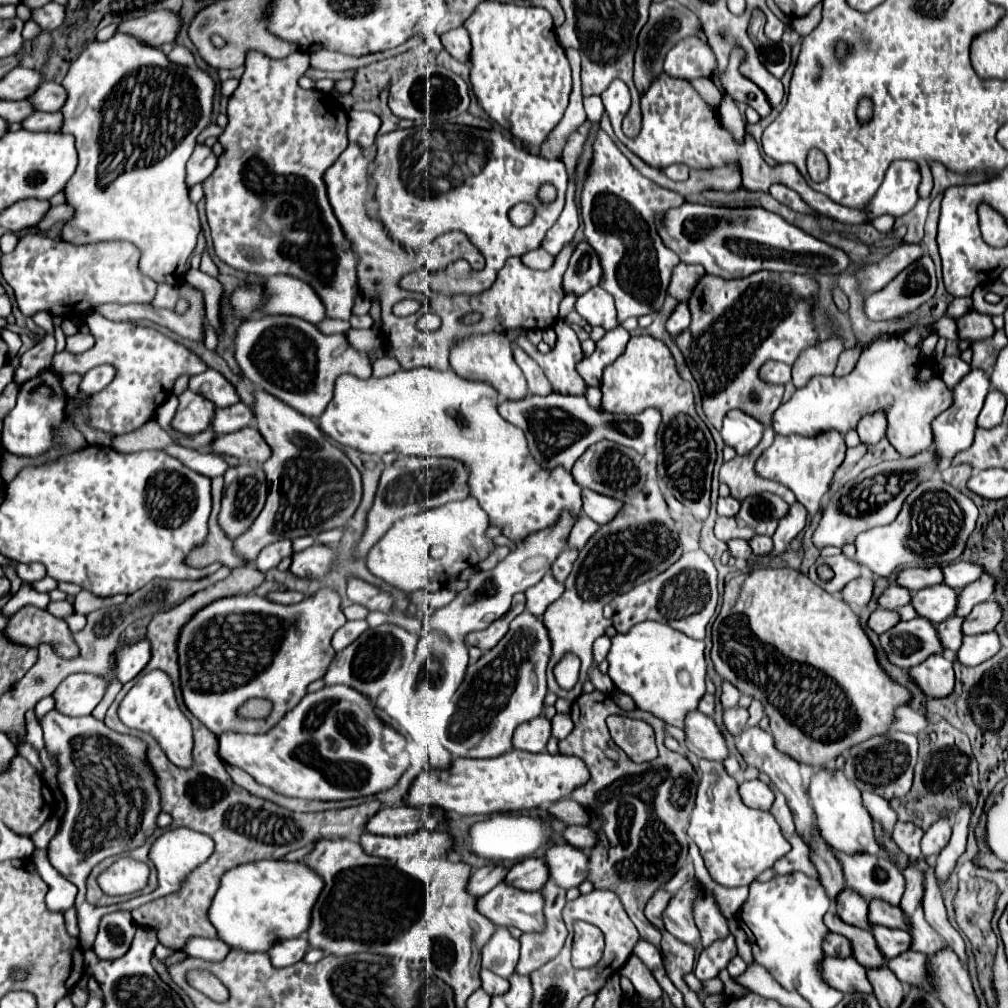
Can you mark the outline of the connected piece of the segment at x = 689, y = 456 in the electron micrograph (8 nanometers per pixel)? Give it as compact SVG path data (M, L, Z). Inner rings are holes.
M633 335L625 351L605 367L601 377L601 407L613 413L639 413L639 409L661 409L661 425L657 437L657 471L671 493L699 519L709 515L711 473L715 463L715 443L695 413L691 385L679 377L671 351L649 335Z

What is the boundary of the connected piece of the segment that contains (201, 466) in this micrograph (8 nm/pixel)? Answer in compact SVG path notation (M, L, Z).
M169 445L163 449L167 455L179 459L183 465L187 465L189 469L213 479L213 477L219 477L227 471L227 463L223 457L215 455L215 453L201 453L201 451L195 451L195 449L189 449L189 447L181 447L181 445Z

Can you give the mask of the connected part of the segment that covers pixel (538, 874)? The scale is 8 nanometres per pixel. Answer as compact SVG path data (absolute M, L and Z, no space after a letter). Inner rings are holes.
M529 857L529 859L515 863L505 875L503 883L513 885L521 891L539 891L547 879L549 879L549 869L543 863L543 859Z

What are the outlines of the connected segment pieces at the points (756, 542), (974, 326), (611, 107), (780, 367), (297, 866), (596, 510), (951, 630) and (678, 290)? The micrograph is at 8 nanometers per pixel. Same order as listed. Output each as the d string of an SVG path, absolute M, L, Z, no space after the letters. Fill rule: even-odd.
M755 535L755 537L749 541L749 545L751 545L751 549L753 549L753 555L765 555L765 553L769 553L769 551L773 549L773 541L771 541L771 537L767 537L767 535Z
M967 313L965 315L965 323L961 317L961 329L959 329L959 337L961 339L969 339L969 341L979 341L979 339L987 339L995 333L995 329L989 329L989 315L981 315L981 313Z
M619 79L611 81L611 85L601 93L601 101L605 105L605 111L609 113L611 125L615 127L615 135L623 141L623 133L621 133L621 119L629 109L629 89L625 83L621 83Z
M767 361L761 367L761 379L765 379L767 383L785 385L787 381L791 381L791 367L779 361Z
M255 861L245 863L235 869L229 869L221 877L221 885L213 897L213 903L207 911L211 925L217 929L217 937L225 941L231 949L241 951L269 951L281 939L299 937L303 931L309 929L311 909L323 889L323 879L303 863L287 863L287 861Z
M583 489L583 513L591 517L595 523L599 525L609 523L619 513L619 509L621 509L619 501L599 495L591 489Z
M949 617L947 621L937 625L937 633L939 633L939 641L943 641L943 649L955 653L955 649L961 647L961 617Z
M679 263L673 271L671 283L667 287L667 293L671 297L675 297L677 301L687 301L693 287L697 285L697 281L705 275L705 269L701 265L687 265L687 263Z

